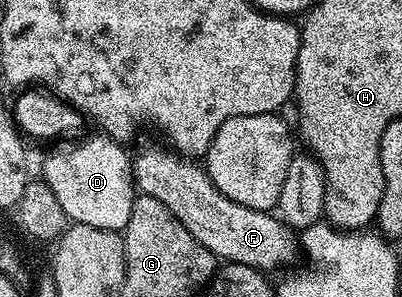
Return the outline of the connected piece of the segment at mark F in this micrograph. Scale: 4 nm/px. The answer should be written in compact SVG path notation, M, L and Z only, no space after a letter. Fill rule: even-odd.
M165 145L162 146L146 146L138 155L133 155L135 187L141 193L160 200L160 204L164 204L164 208L168 208L168 212L172 212L172 216L176 216L176 220L180 220L180 224L184 224L184 228L188 228L188 232L192 232L192 236L196 236L196 240L200 240L200 244L204 244L204 248L208 248L208 252L212 252L215 259L223 263L235 262L263 272L271 272L270 270L276 269L277 266L284 265L294 253L299 253L300 246L295 233L281 218L271 211L248 208L244 204L236 204L236 200L228 200L228 196L224 196L224 192L220 192L220 188L212 184L212 180L206 174L205 165L198 163L197 166L194 163L197 161Z

